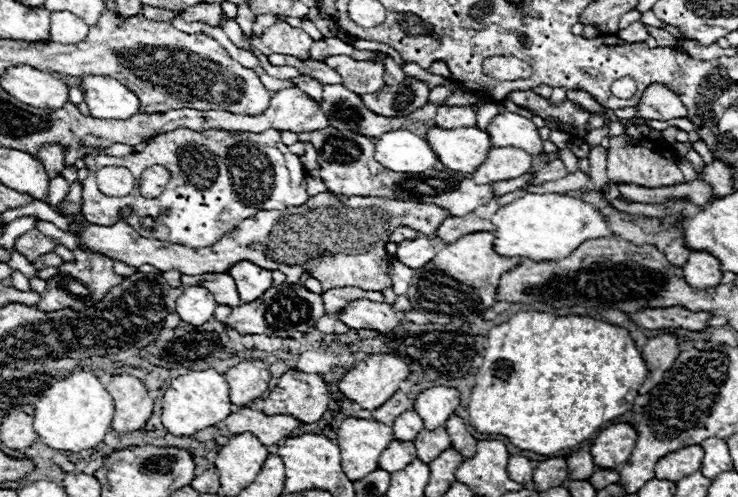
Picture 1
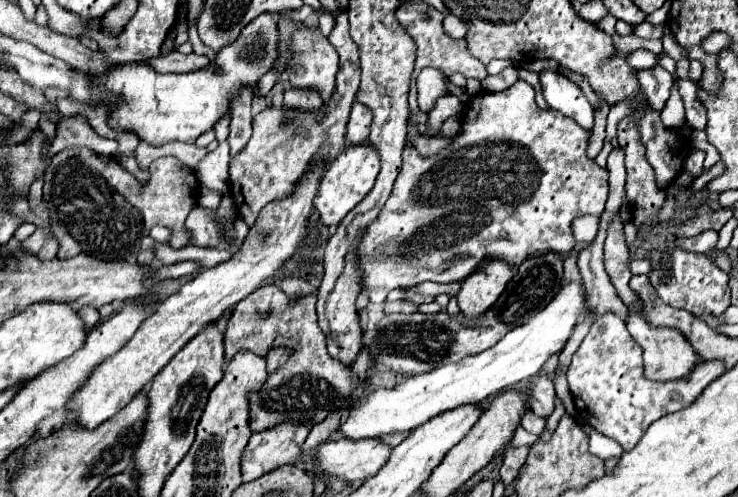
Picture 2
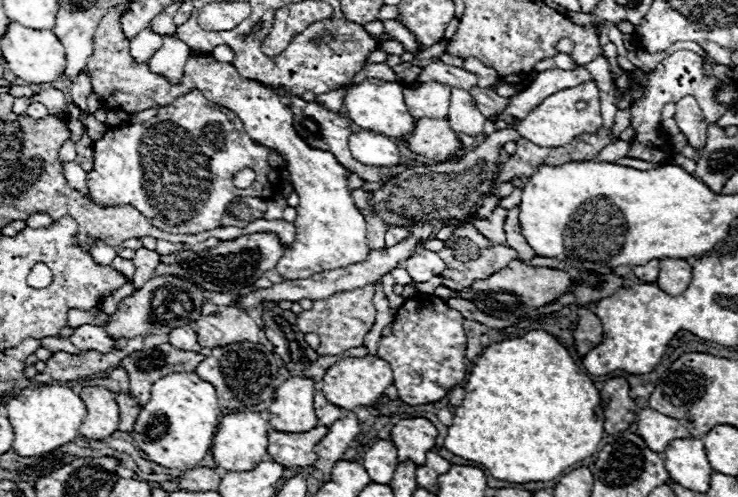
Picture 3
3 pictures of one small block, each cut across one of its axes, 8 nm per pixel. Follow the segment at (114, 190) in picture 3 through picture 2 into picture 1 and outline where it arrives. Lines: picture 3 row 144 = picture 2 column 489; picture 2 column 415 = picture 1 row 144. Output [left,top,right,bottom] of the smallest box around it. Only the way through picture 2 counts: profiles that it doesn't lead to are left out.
[82,128,308,248]

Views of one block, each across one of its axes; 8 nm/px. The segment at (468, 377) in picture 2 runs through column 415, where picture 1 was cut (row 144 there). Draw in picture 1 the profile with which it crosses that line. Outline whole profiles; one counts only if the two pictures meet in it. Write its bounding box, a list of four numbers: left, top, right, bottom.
[376,130,438,174]

